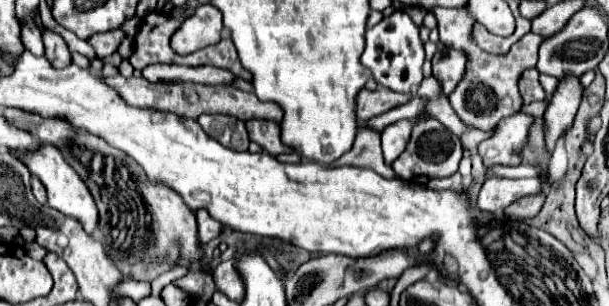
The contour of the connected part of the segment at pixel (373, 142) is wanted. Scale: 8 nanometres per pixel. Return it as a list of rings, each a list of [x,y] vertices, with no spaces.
[[[365,127],[357,133],[353,147],[335,163],[331,163],[331,167],[343,167],[343,165],[351,165],[351,167],[367,167],[377,171],[381,177],[385,179],[399,179],[399,175],[395,175],[395,171],[383,163],[383,155],[381,155],[381,143],[379,143],[379,133],[375,133],[373,129]]]

